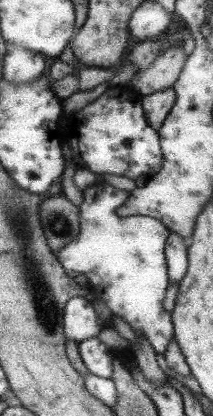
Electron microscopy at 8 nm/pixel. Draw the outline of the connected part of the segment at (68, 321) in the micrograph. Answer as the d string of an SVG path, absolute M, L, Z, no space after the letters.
M74 296L66 302L64 332L67 340L80 343L88 338L95 338L106 327L106 321L96 314L92 302L88 299Z

